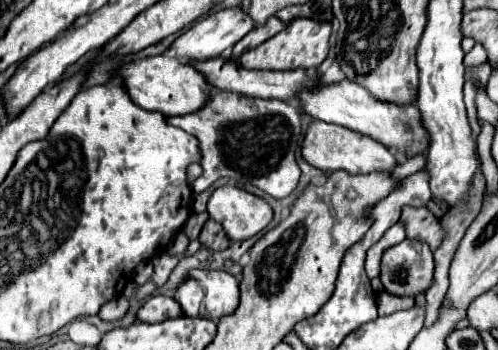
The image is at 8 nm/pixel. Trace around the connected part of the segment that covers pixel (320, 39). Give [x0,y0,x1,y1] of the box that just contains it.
[240,17,332,71]

